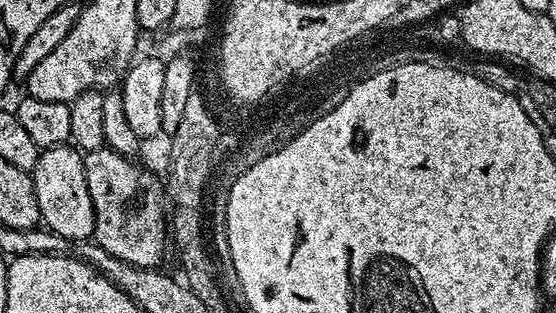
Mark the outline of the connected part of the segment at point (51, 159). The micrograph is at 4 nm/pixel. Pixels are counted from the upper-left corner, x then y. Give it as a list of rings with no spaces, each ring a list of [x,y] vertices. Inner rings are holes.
[[[72,145],[45,147],[30,174],[43,226],[67,239],[91,240],[96,233],[94,205],[86,185],[84,155]]]

